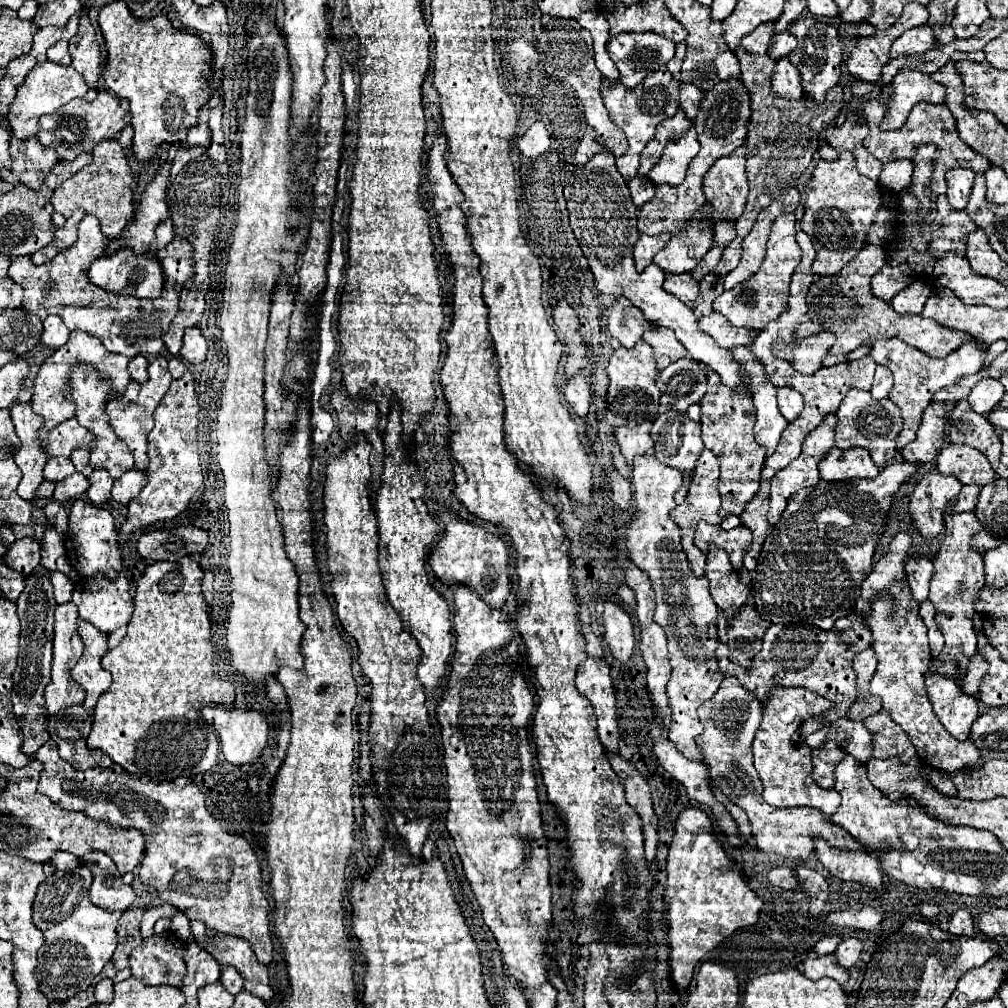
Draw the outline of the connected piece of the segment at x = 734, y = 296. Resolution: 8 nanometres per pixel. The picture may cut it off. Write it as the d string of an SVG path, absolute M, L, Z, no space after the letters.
M795 213L779 215L773 223L773 231L767 241L767 257L763 259L759 271L745 283L735 285L729 291L723 291L715 303L713 309L721 315L725 315L735 327L749 327L761 331L769 321L775 321L779 313L787 311L787 299L789 299L789 281L799 265L801 249L795 241Z

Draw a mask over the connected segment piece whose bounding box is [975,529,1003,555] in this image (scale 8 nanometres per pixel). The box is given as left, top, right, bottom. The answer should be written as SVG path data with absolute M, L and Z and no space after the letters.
M979 531L979 535L975 535L975 547L979 547L979 553L985 555L985 551L991 551L995 547L999 547L999 543L1003 543L1003 539L991 535L989 531Z

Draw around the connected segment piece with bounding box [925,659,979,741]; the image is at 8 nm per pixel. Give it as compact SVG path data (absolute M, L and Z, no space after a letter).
M939 659L933 661L933 667L925 675L925 685L929 699L933 703L935 715L941 721L941 725L959 741L965 741L969 737L969 729L973 721L979 715L979 703L963 695L963 691L957 687L953 679L943 677L937 673Z

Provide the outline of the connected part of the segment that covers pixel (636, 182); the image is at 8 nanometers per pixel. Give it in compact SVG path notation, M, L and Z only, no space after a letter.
M637 175L635 179L629 181L629 191L631 191L631 197L633 197L633 203L637 207L645 205L647 201L651 201L651 197L655 195L655 185L643 177L643 175Z

